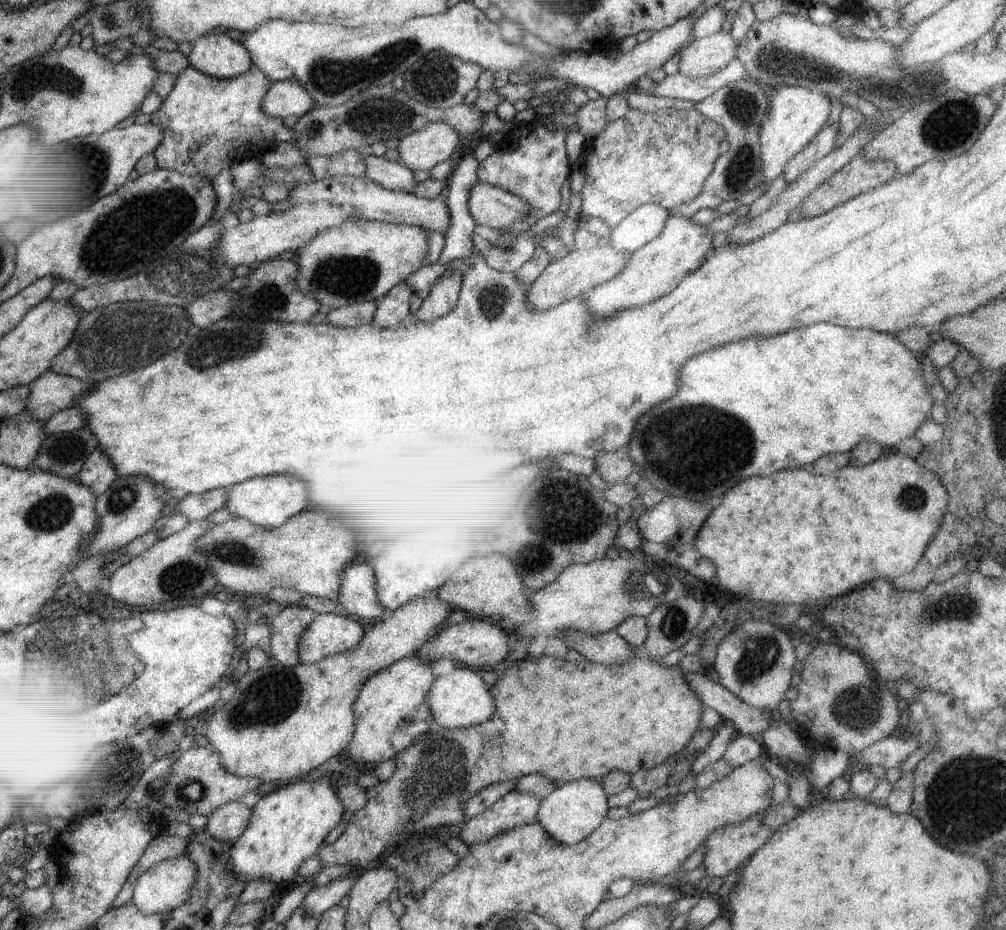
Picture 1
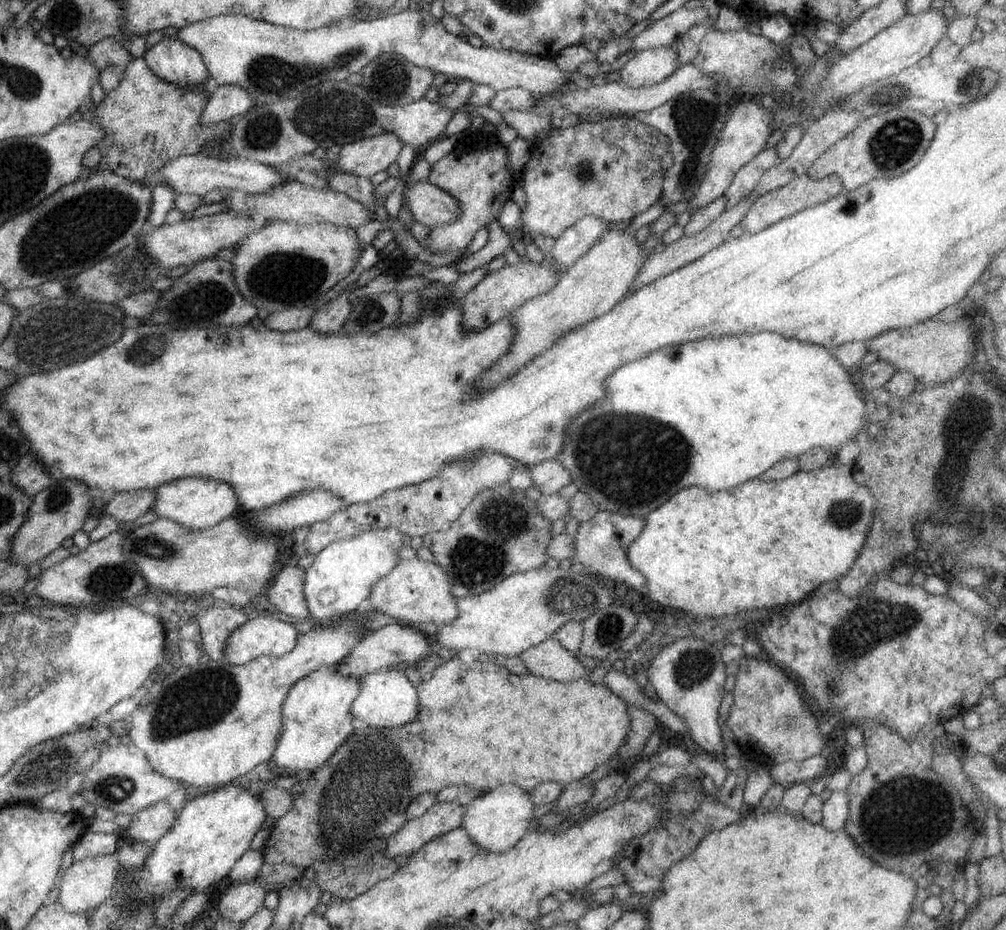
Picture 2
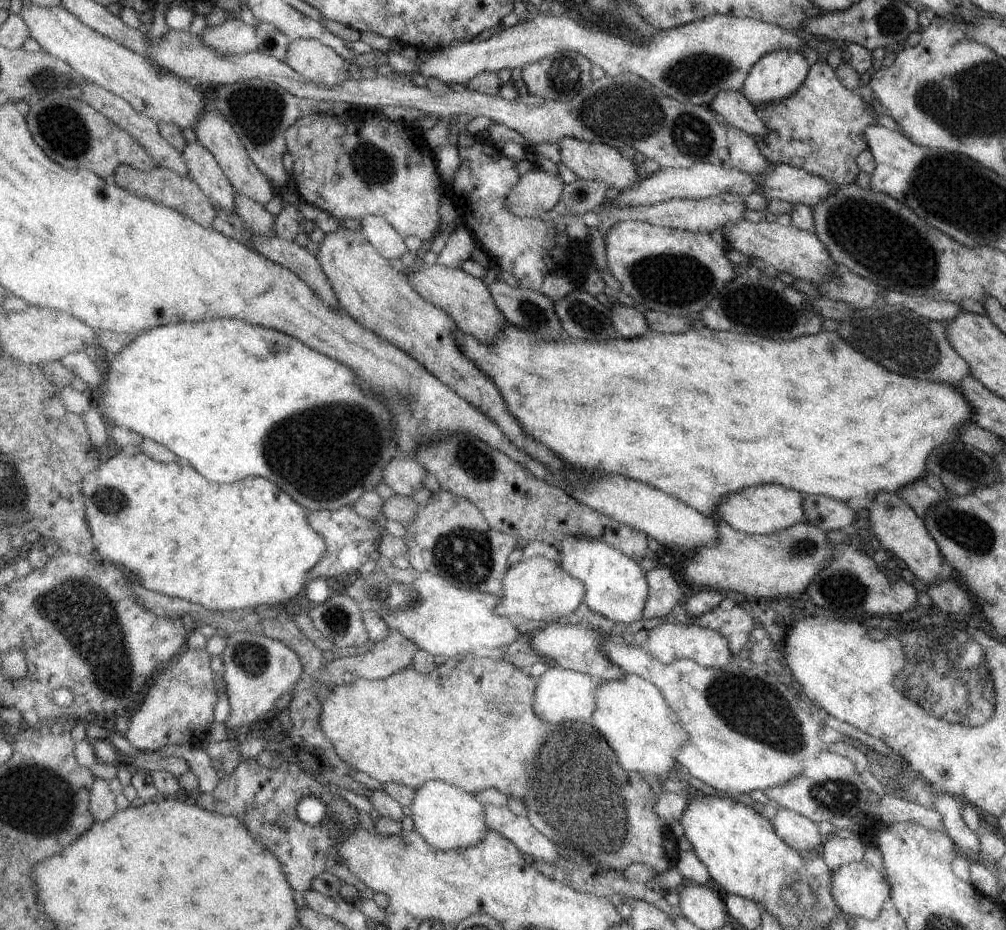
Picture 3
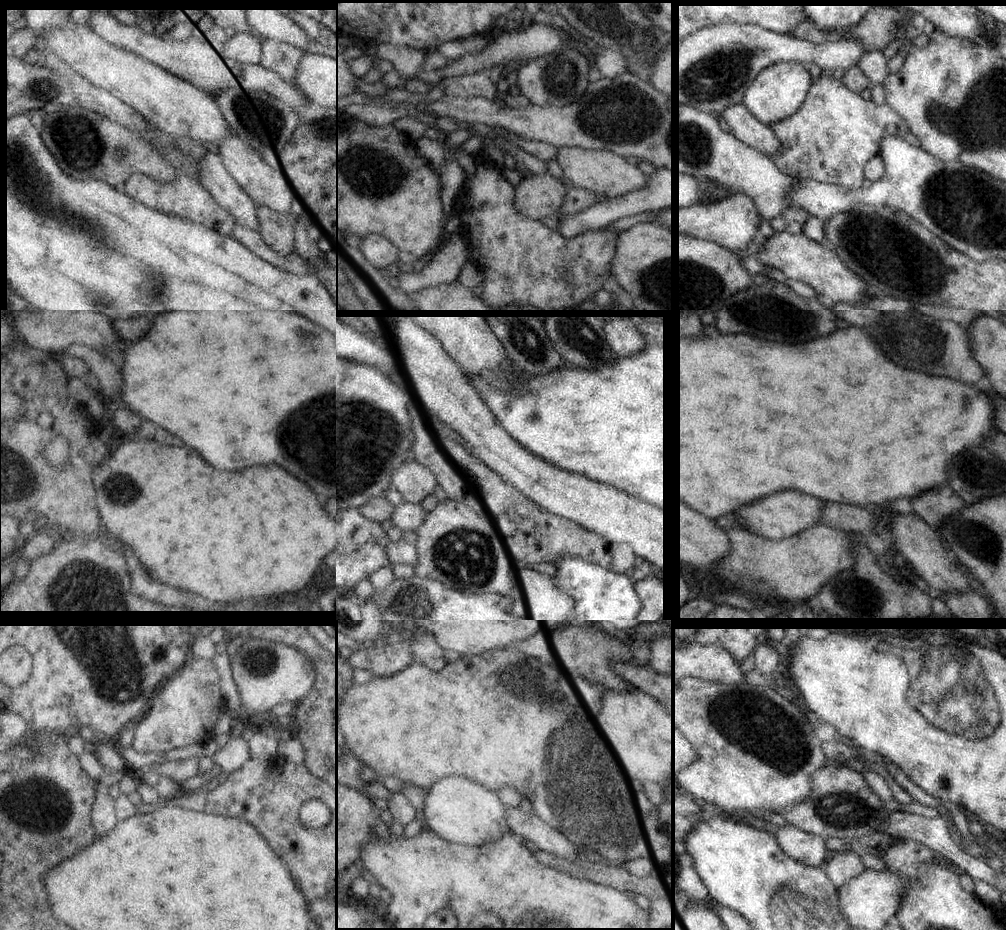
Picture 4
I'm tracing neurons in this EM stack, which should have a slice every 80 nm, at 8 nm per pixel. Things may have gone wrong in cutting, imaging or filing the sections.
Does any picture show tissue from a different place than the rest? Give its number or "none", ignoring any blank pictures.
none

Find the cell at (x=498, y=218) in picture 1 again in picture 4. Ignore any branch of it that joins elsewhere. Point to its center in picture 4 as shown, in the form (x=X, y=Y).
(x=541, y=196)

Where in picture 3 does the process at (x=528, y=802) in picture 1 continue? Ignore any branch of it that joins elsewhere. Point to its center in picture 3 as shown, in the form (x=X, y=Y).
(x=529, y=841)

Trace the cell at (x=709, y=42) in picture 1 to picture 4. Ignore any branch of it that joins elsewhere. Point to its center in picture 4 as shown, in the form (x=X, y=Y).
(x=327, y=83)

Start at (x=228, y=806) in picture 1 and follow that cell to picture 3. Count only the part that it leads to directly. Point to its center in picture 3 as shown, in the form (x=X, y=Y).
(x=798, y=832)

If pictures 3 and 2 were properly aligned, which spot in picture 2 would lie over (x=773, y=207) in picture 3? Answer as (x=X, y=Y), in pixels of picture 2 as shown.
(x=180, y=204)

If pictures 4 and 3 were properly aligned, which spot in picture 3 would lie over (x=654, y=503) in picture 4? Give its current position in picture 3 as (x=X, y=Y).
(x=669, y=493)

